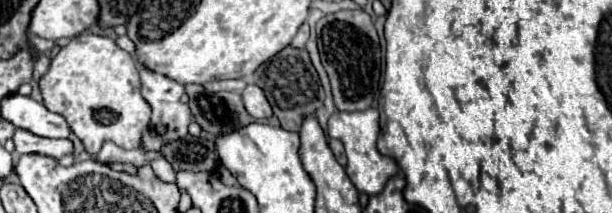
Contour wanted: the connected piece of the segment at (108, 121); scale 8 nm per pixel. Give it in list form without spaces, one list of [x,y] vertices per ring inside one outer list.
[[[81,33],[71,39],[51,59],[47,73],[39,81],[39,89],[43,105],[65,117],[91,157],[97,157],[103,141],[113,141],[123,149],[137,149],[143,145],[151,107],[141,97],[141,79],[135,59],[119,49],[113,39],[93,33]]]

